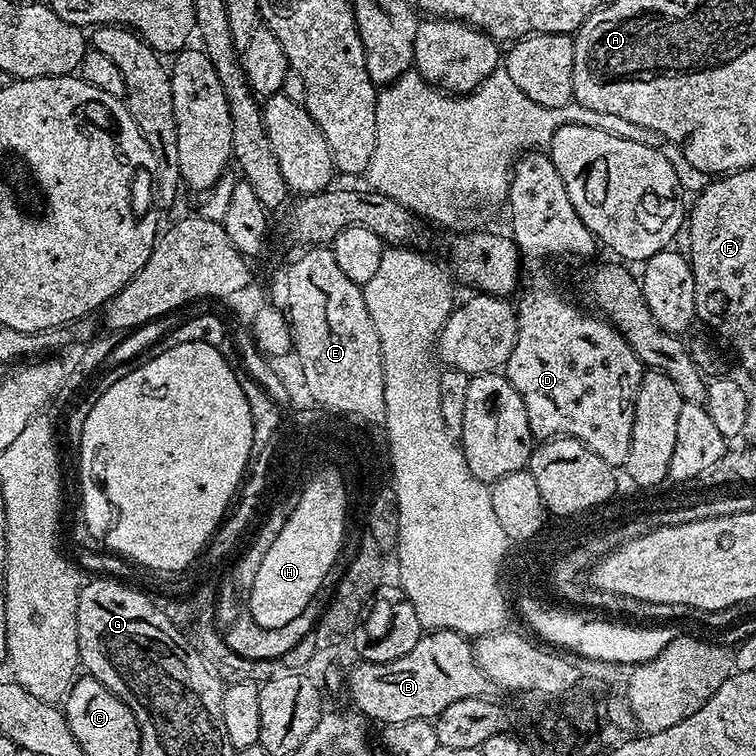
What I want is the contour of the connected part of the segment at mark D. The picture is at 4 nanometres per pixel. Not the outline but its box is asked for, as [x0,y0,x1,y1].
[506,277,642,470]

